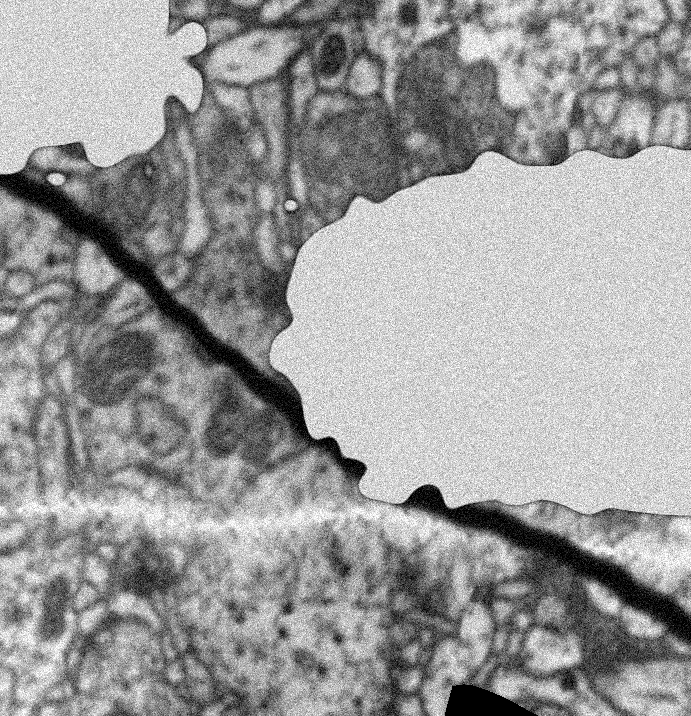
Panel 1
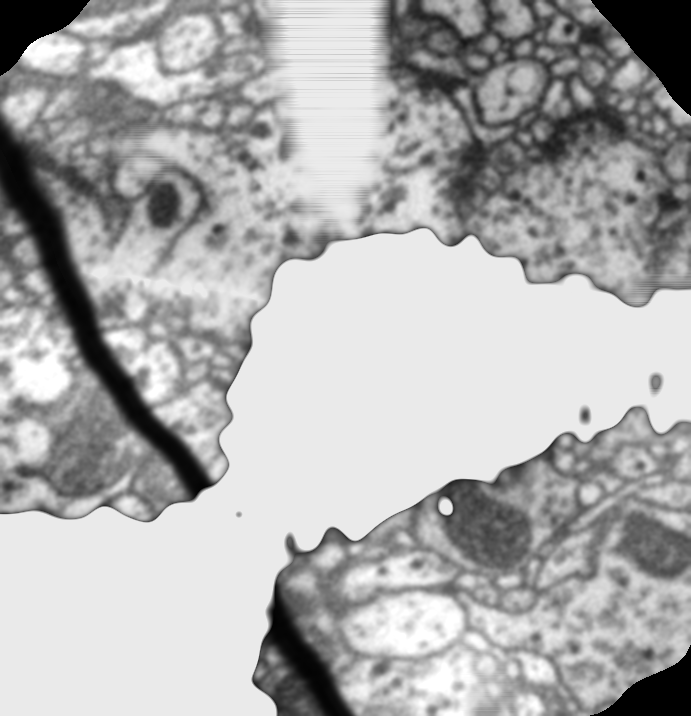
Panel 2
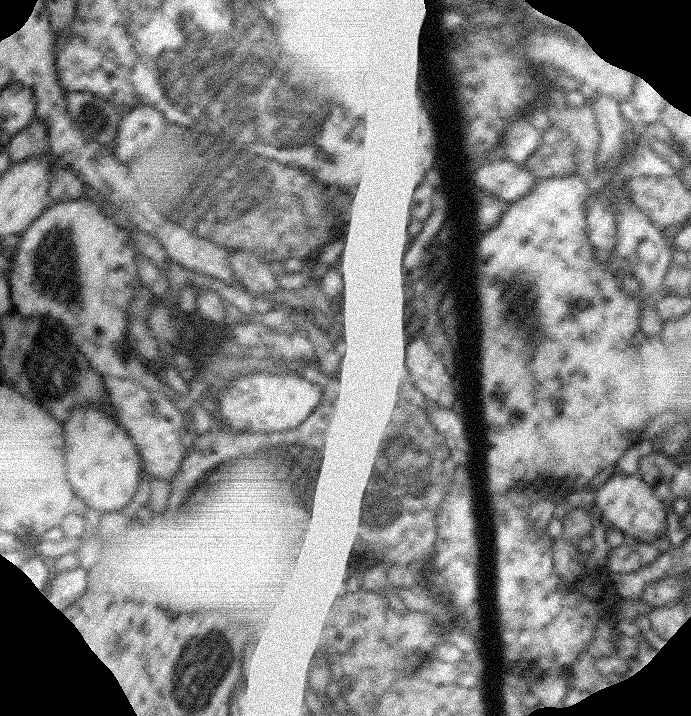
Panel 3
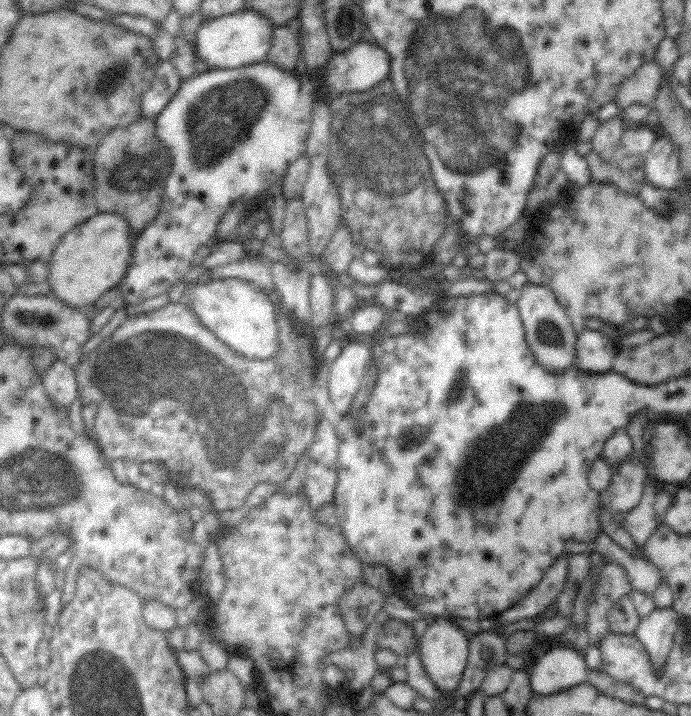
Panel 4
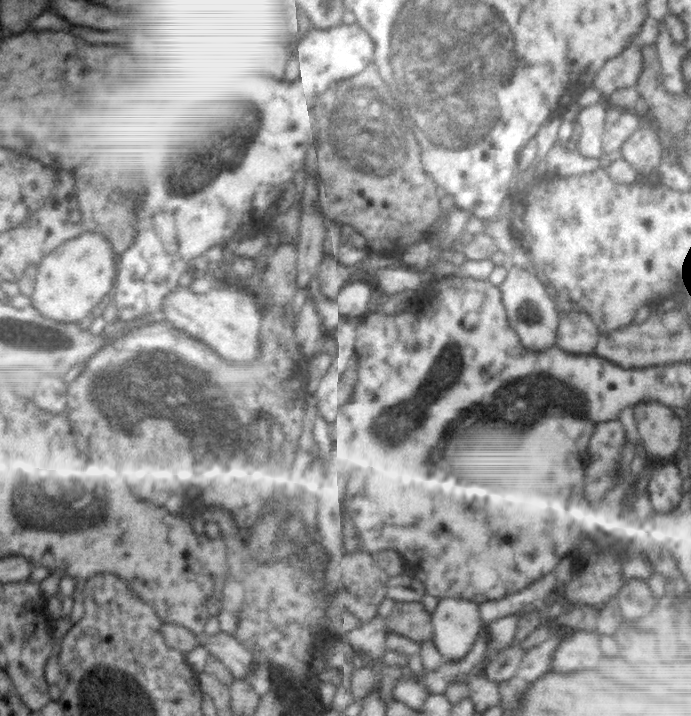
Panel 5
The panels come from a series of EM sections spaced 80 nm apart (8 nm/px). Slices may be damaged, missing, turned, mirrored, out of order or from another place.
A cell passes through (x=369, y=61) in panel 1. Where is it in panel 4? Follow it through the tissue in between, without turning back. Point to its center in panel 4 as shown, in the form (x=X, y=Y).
(x=231, y=134)

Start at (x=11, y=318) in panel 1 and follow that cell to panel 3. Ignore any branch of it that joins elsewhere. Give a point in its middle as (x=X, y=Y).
(x=69, y=586)

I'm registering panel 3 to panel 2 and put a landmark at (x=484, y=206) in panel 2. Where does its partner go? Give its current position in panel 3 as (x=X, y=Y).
(x=517, y=506)

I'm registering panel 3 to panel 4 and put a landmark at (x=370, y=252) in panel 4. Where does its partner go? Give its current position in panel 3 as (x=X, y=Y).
(x=289, y=259)

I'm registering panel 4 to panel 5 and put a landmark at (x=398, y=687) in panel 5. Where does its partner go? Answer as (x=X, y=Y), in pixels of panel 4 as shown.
(x=388, y=703)

